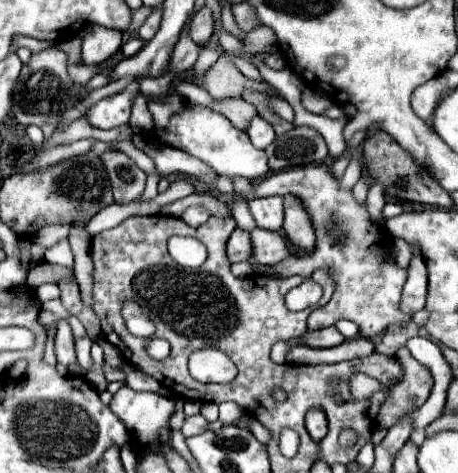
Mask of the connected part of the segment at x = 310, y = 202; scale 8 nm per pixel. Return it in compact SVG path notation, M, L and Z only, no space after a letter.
M306 164L306 166L298 166L298 168L290 168L290 170L280 170L270 174L268 178L264 178L262 182L254 182L254 190L256 196L286 196L286 194L294 194L304 210L308 212L314 232L316 232L316 248L310 256L304 258L286 258L282 262L278 262L278 266L268 266L266 268L266 276L268 278L290 278L292 274L312 274L318 268L324 268L330 272L336 290L330 298L330 302L322 308L316 308L310 316L308 316L308 330L318 330L318 328L326 328L332 326L336 320L346 318L352 320L360 326L360 336L364 338L374 338L380 332L384 332L388 326L394 324L406 324L412 320L412 316L404 314L400 308L400 300L402 300L402 288L406 282L406 274L408 268L400 268L396 264L394 258L394 246L392 246L392 236L388 230L384 230L382 226L378 226L372 218L370 212L366 210L366 204L356 202L352 190L344 190L340 186L340 180L330 172L330 168L326 164Z

